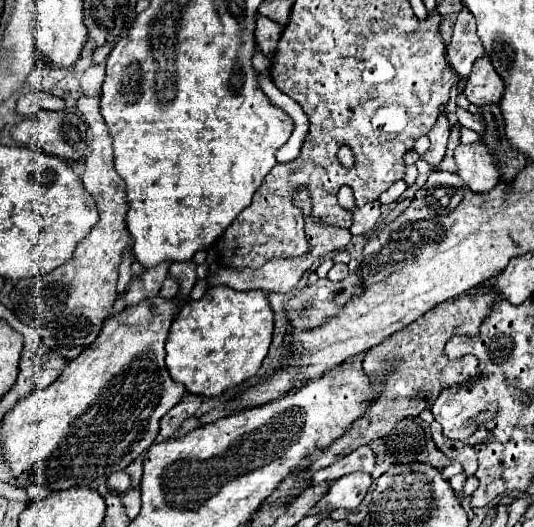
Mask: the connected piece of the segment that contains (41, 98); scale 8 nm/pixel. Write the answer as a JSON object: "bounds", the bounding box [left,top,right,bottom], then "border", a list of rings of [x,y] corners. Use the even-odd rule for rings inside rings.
{"bounds":[16,91,66,117],"border":[[[36,91],[36,93],[26,93],[18,99],[16,103],[16,111],[24,117],[32,117],[42,109],[50,109],[50,111],[64,111],[66,105],[60,97],[54,97],[50,93],[44,91]]]}

